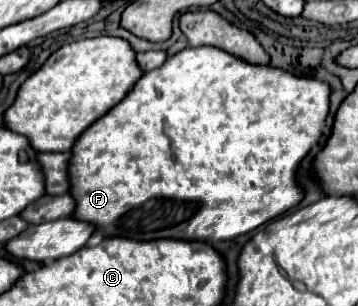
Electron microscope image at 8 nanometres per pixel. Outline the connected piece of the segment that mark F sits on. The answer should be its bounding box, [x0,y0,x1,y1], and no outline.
[70,46,332,244]

